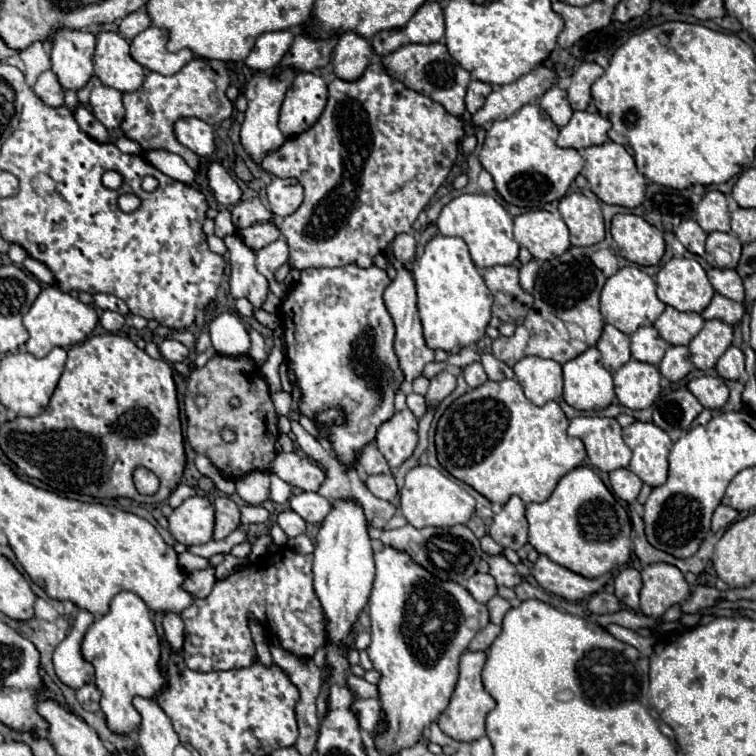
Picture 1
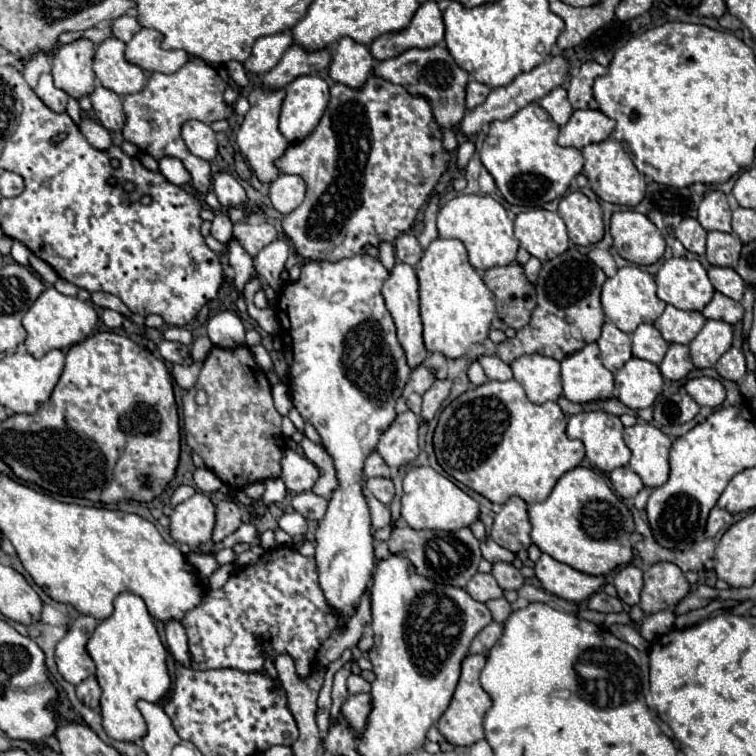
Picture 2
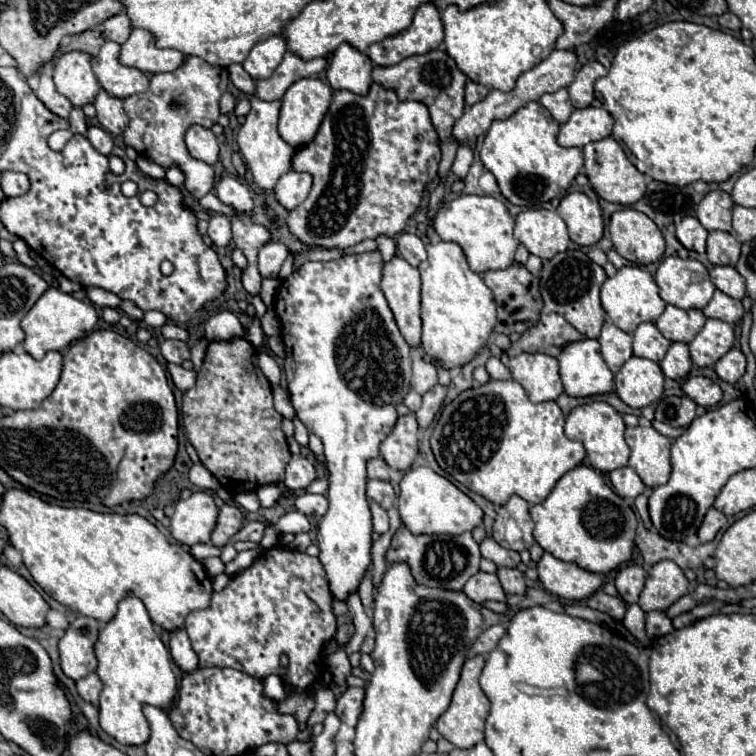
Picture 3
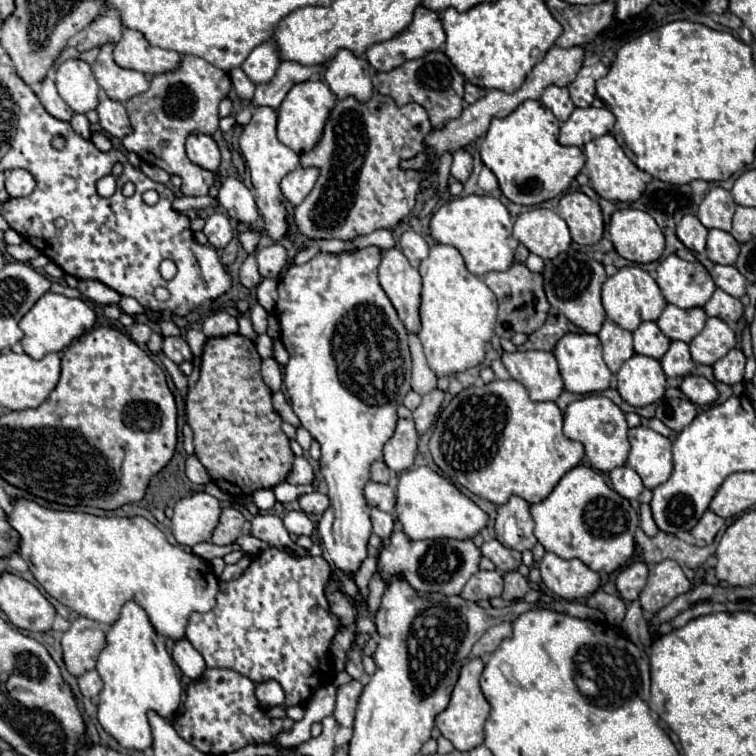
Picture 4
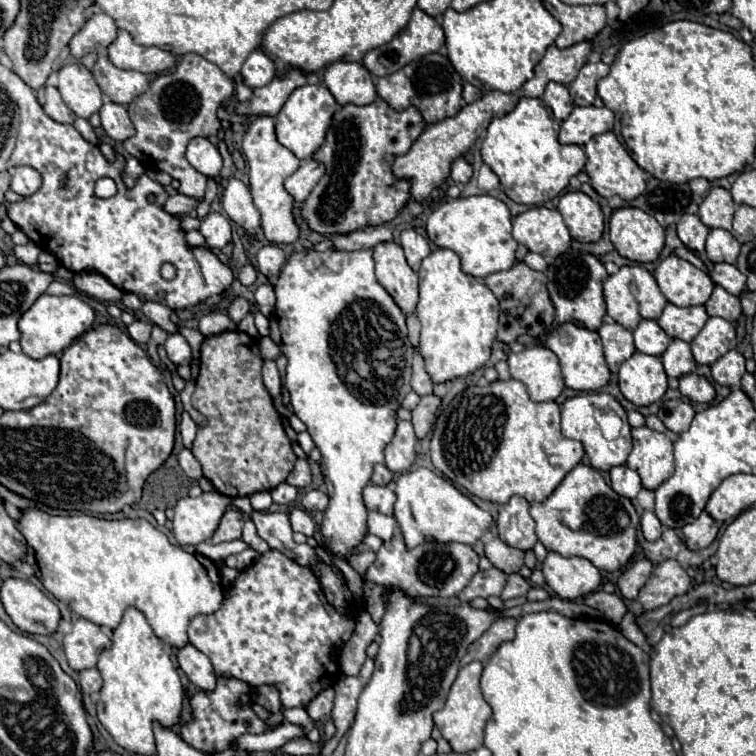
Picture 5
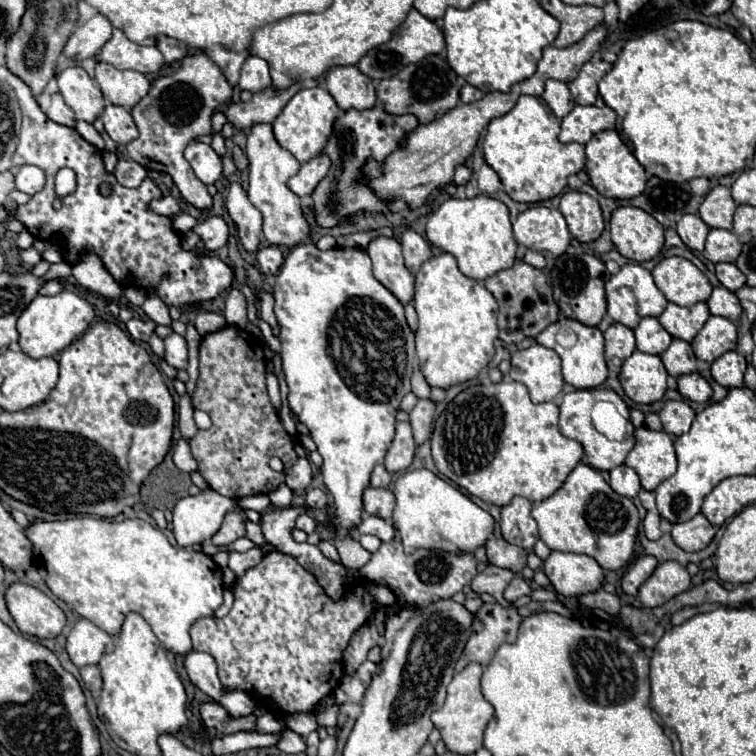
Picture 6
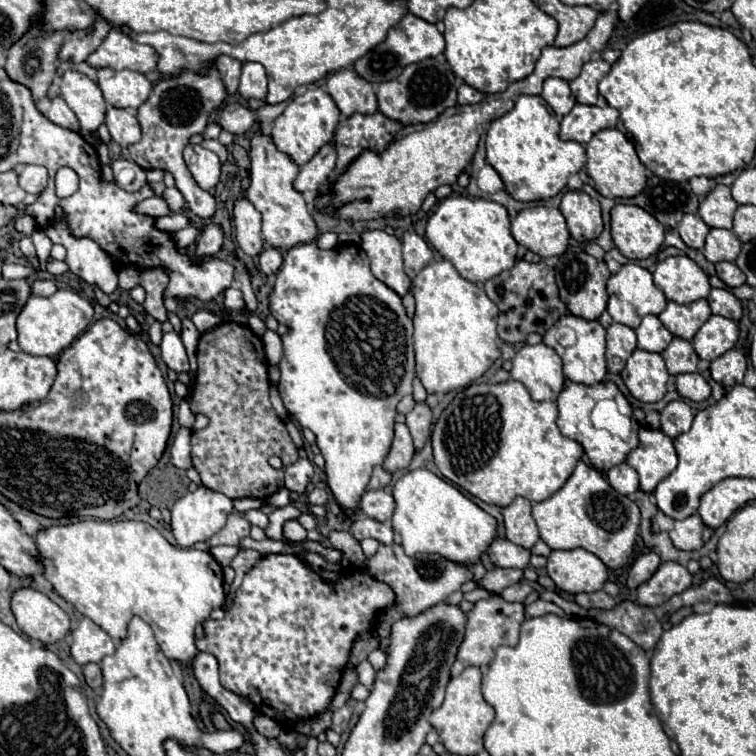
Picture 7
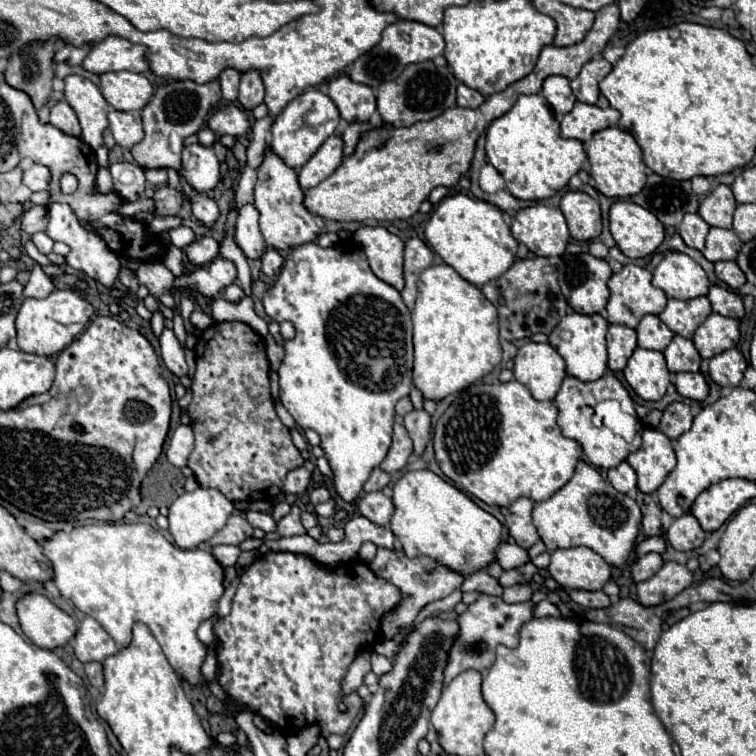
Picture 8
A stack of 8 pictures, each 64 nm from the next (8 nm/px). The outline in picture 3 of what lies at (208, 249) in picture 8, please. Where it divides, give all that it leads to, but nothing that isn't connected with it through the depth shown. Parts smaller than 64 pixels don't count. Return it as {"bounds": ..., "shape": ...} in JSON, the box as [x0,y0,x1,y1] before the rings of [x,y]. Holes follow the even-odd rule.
{"bounds":[208,214,232,248],"shape":[[[214,214],[208,222],[208,232],[210,240],[214,242],[214,246],[218,248],[226,248],[232,240],[232,232],[230,232],[230,220],[224,214]]]}

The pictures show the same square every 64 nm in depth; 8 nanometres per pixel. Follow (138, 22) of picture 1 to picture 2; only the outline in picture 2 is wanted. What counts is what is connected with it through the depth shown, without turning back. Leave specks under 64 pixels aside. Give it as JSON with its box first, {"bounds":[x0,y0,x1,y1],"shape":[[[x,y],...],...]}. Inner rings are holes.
{"bounds":[112,12,140,42],"shape":[[[134,12],[124,14],[124,16],[120,16],[120,18],[116,18],[116,20],[112,22],[112,34],[114,34],[120,42],[128,42],[138,30],[140,30],[140,24],[136,22]]]}

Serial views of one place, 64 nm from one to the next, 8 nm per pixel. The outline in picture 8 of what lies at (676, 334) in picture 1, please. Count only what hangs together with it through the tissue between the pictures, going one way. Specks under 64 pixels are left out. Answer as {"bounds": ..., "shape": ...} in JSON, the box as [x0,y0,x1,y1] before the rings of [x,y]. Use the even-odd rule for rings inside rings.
{"bounds":[660,296,712,338],"shape":[[[698,296],[692,300],[668,300],[668,306],[660,314],[660,320],[674,332],[684,338],[692,338],[696,328],[708,318],[712,312],[706,296]]]}

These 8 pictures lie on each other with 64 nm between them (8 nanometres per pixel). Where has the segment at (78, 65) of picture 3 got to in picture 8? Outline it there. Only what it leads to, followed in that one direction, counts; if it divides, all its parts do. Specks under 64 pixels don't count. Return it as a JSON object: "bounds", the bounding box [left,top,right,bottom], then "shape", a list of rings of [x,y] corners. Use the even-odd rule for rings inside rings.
{"bounds":[64,76,108,150],"shape":[[[68,76],[64,98],[74,108],[80,124],[82,124],[82,142],[92,150],[104,144],[104,130],[108,130],[108,102],[100,94],[98,86],[82,76]]]}

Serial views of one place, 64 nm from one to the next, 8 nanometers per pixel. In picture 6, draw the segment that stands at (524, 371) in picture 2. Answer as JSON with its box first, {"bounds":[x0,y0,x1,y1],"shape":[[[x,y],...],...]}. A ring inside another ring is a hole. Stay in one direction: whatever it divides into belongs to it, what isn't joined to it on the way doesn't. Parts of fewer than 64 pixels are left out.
{"bounds":[510,344,564,402],"shape":[[[542,344],[512,354],[510,378],[528,388],[532,402],[554,402],[564,388],[560,358],[554,350],[544,348]]]}

